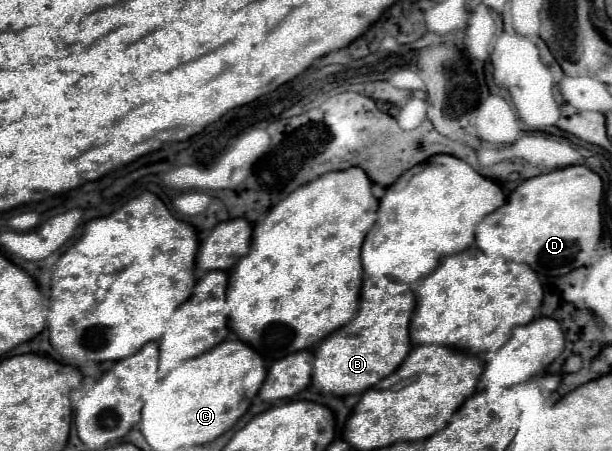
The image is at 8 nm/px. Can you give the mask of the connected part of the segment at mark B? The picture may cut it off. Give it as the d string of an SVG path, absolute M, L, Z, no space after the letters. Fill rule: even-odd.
M386 276L366 278L360 290L360 302L354 318L324 338L314 354L312 386L318 392L336 396L362 394L378 380L390 376L406 358L412 348L408 336L408 322L414 312L416 300L406 282L396 282Z

